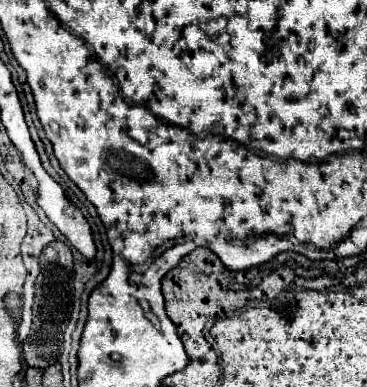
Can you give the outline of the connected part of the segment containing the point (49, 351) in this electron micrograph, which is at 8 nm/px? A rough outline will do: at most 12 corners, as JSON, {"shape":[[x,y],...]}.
{"shape":[[53,241],[41,253],[29,367],[63,353],[73,309],[73,255]]}

